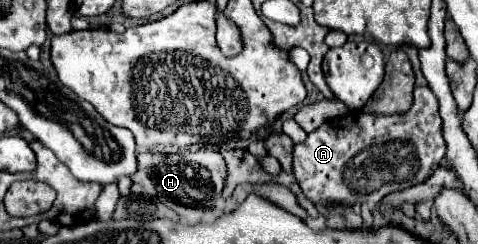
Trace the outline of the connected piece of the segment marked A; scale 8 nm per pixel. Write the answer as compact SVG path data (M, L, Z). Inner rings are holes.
M415 87L413 105L403 115L367 115L361 111L351 111L345 117L323 123L323 127L309 133L307 139L293 149L293 175L297 177L303 195L315 205L347 203L351 207L359 207L361 203L367 203L375 207L385 195L423 183L429 177L431 167L445 155L441 117L437 109L439 101L429 87Z

